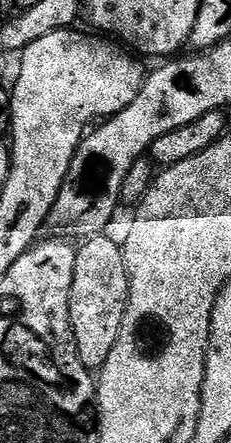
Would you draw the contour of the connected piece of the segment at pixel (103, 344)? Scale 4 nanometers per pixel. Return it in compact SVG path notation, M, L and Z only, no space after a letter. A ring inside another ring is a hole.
M110 234L91 236L81 241L76 254L76 274L72 274L72 294L70 295L70 317L72 330L76 338L76 350L80 354L80 362L91 370L100 370L104 362L108 362L108 354L112 354L112 346L120 338L120 326L124 322L124 314L130 297L128 270L124 266L124 254L121 243L113 240Z

